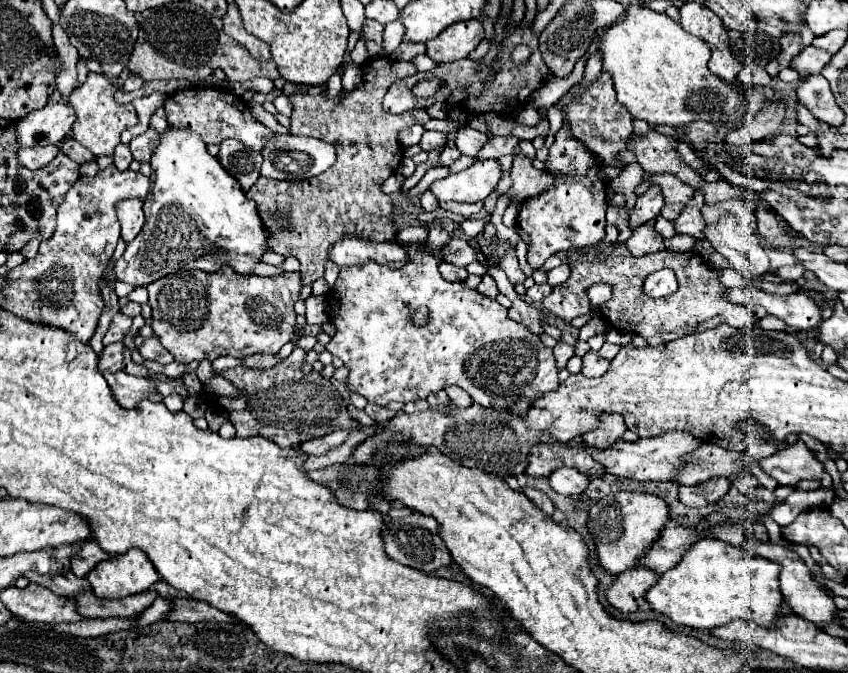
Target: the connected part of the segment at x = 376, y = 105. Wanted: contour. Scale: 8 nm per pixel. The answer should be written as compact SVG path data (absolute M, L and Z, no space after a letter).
M372 57L362 65L362 83L352 91L342 89L336 97L328 97L326 91L318 95L288 95L294 105L290 115L292 135L308 135L334 145L336 163L330 171L300 183L260 177L246 195L256 201L264 227L272 235L270 249L284 257L298 257L304 285L322 277L334 235L366 235L374 241L394 239L398 231L394 223L394 203L390 195L382 191L382 183L396 171L396 165L404 157L398 131L416 123L424 125L430 121L430 115L426 109L414 109L402 115L386 113L382 109L382 97L390 83L414 73L418 73L418 69L412 61Z

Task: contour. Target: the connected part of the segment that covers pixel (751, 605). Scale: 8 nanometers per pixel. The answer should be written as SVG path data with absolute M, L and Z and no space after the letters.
M708 537L708 539L700 539L698 543L694 543L684 553L682 561L674 569L666 571L654 587L650 587L650 591L646 593L646 601L650 603L650 607L654 611L668 615L674 623L694 627L694 629L710 631L710 629L722 627L734 619L746 619L760 627L776 627L778 621L782 621L782 603L784 603L780 587L778 587L780 569L782 569L780 563L764 559L750 549L734 547L730 543Z

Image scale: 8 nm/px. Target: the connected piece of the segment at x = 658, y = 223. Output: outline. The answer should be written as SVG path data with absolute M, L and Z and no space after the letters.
M658 215L658 217L654 219L654 229L656 229L656 231L662 235L662 237L672 237L672 235L676 235L672 221L664 219L662 215Z

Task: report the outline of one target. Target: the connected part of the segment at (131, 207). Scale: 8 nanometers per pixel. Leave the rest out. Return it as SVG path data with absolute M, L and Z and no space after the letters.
M128 199L118 203L118 219L122 223L122 239L130 243L144 225L144 213L142 213L142 201L140 199Z

